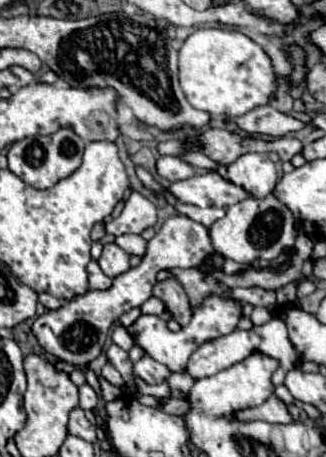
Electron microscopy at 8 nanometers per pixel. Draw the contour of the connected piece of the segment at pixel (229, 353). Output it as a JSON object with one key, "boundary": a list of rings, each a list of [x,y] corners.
{"boundary":[[[272,318],[270,322],[262,324],[262,326],[254,326],[250,330],[234,330],[232,334],[226,334],[226,336],[220,336],[216,340],[210,340],[206,344],[202,344],[192,356],[190,356],[190,362],[188,362],[188,368],[186,372],[192,376],[192,378],[208,378],[208,376],[214,376],[218,374],[220,370],[226,370],[230,368],[232,364],[236,362],[242,362],[248,354],[252,354],[254,350],[260,350],[272,358],[276,358],[280,362],[278,370],[274,372],[274,386],[280,386],[284,382],[284,376],[298,364],[298,358],[294,354],[294,346],[290,344],[288,340],[288,330],[286,330],[286,324],[280,320],[280,318]]]}

